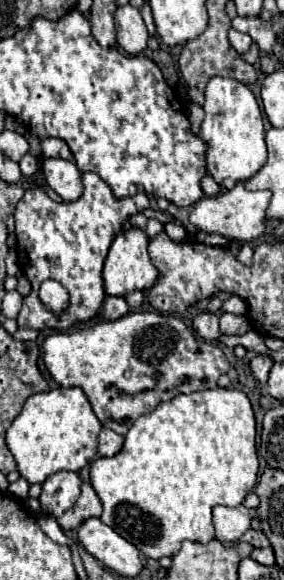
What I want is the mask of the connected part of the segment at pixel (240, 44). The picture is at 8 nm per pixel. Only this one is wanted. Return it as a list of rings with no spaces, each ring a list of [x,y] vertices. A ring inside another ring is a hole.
[[[231,29],[231,31],[229,31],[229,43],[233,45],[233,49],[235,49],[237,53],[247,53],[253,41],[251,41],[251,37],[249,37],[247,33],[239,33],[239,31]]]

